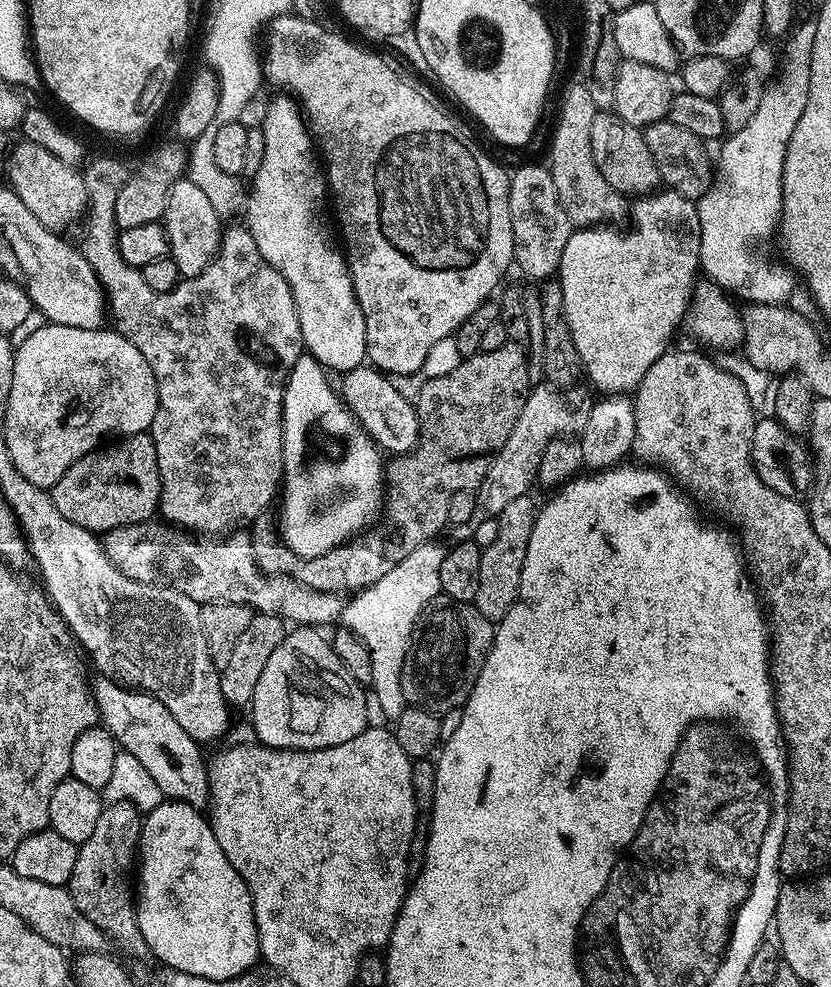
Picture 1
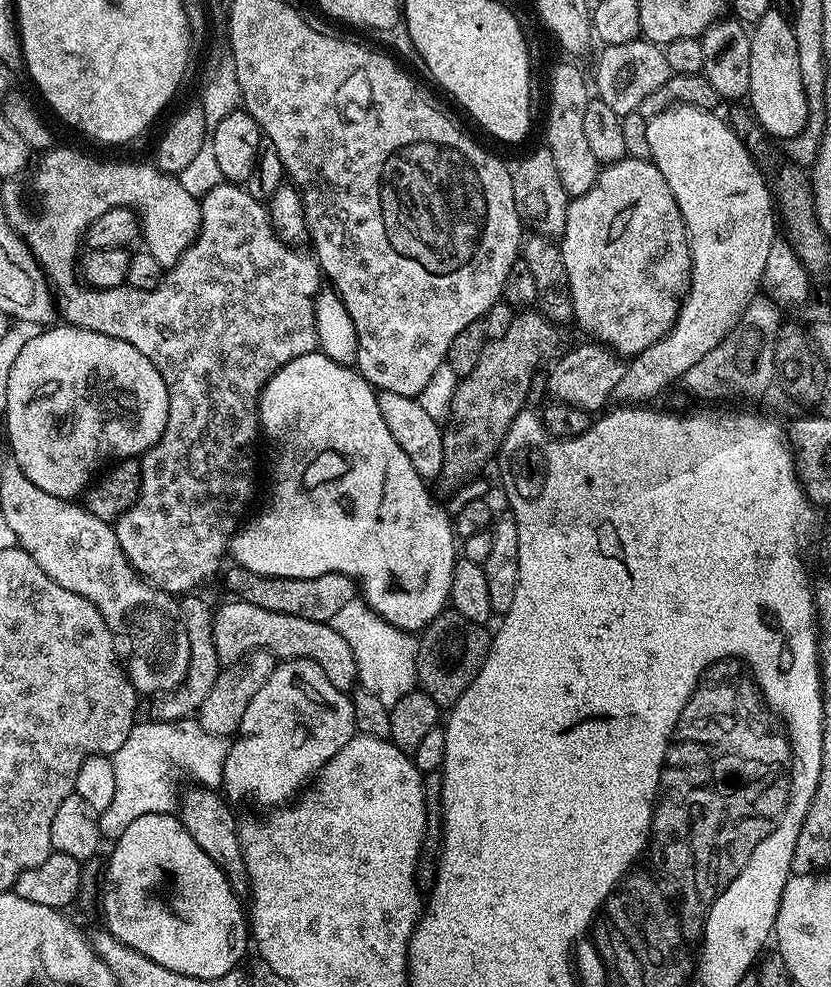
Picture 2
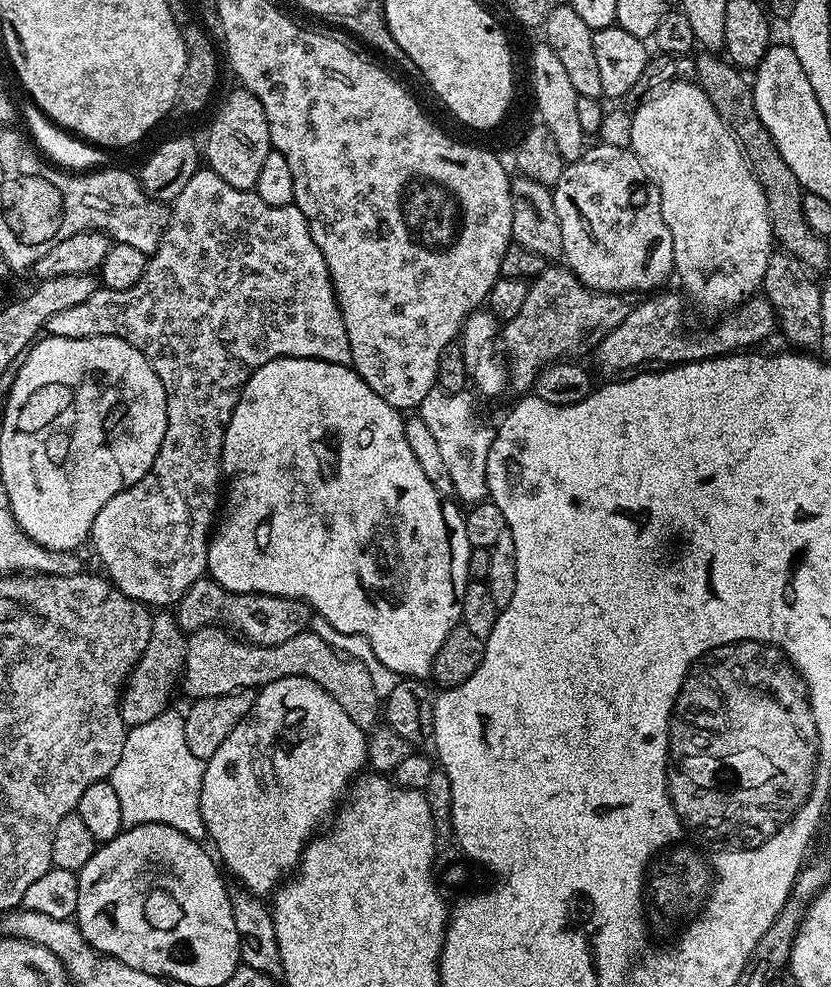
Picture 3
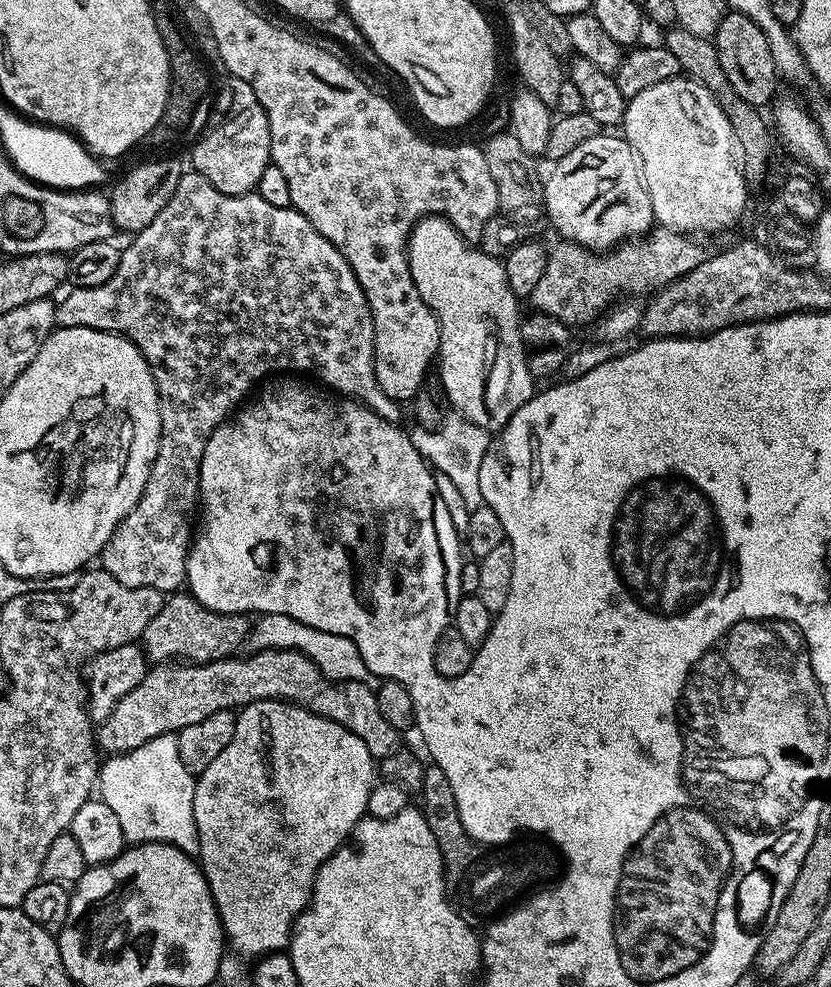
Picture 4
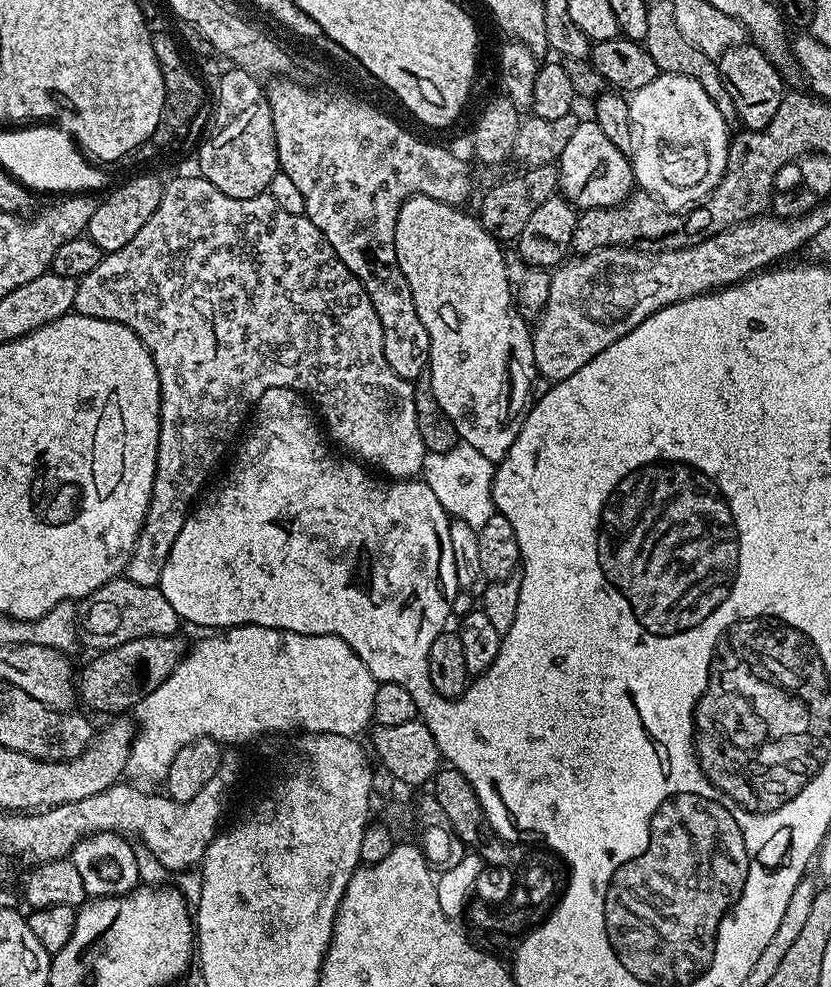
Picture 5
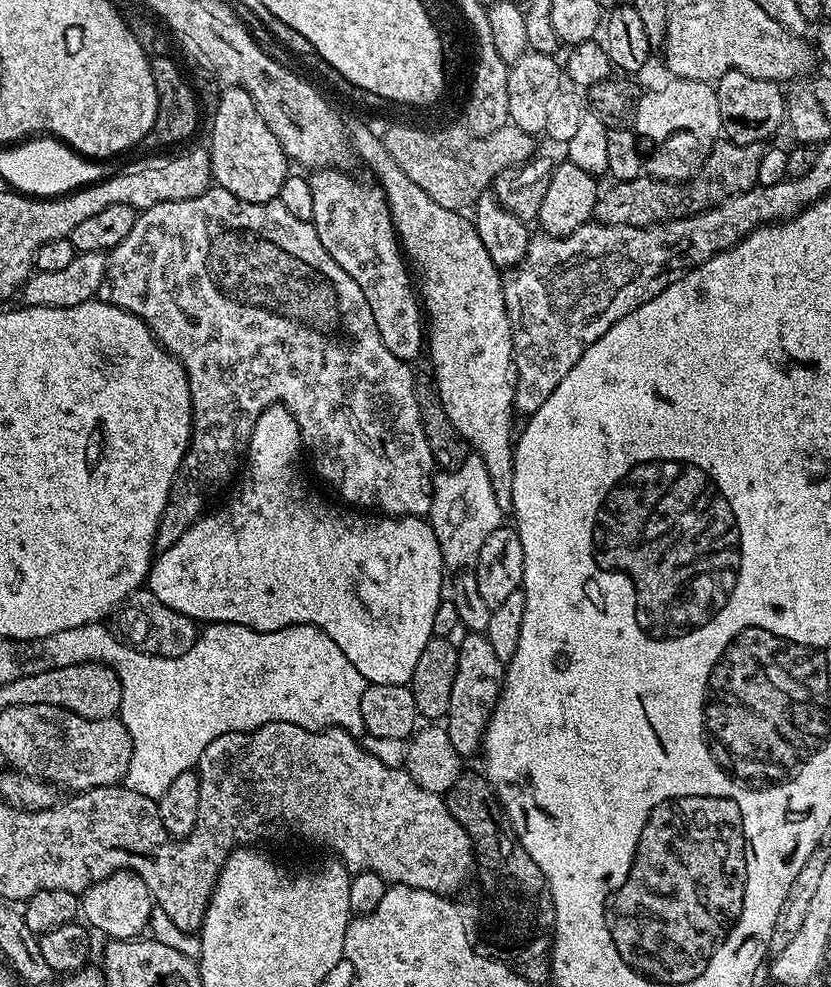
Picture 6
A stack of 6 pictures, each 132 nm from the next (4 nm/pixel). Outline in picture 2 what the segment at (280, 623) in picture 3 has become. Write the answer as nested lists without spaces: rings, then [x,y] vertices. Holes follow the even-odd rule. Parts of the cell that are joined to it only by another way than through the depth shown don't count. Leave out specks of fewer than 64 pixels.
[[[232,566],[228,573],[225,571],[224,584],[229,588],[229,593],[235,594],[239,599],[250,602],[254,606],[262,606],[262,610],[272,610],[278,614],[293,615],[294,618],[308,618],[314,622],[329,623],[334,618],[334,614],[338,614],[338,610],[342,610],[342,606],[346,606],[346,602],[357,599],[357,585],[348,576],[342,574],[322,574],[318,578],[310,578],[309,580],[273,580],[267,576],[259,576],[253,572],[248,572],[245,568]]]

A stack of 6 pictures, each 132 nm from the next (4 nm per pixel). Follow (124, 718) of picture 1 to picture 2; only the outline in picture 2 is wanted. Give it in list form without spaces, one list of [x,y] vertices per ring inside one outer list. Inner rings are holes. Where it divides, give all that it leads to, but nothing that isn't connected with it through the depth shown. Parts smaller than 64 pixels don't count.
[[[208,786],[196,787],[200,788],[194,789],[185,800],[183,797],[182,807],[178,812],[180,820],[186,826],[186,830],[190,830],[190,838],[194,838],[194,842],[198,842],[198,846],[202,846],[202,850],[206,850],[210,858],[214,858],[222,874],[226,874],[234,894],[241,898],[247,897],[252,887],[250,874],[246,870],[246,858],[240,845],[238,819],[236,820],[235,814],[228,809],[229,801],[219,791],[211,792]]]

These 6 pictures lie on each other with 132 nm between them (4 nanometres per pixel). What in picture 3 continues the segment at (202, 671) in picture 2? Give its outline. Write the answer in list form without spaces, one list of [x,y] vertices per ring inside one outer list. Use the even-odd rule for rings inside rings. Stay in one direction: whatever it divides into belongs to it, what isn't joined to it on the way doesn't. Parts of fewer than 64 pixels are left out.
[[[160,610],[152,617],[150,642],[142,650],[142,658],[133,666],[120,697],[120,713],[129,728],[142,726],[158,714],[169,711],[172,691],[178,688],[184,671],[184,659],[188,653],[186,633],[176,621],[175,615],[168,610]]]

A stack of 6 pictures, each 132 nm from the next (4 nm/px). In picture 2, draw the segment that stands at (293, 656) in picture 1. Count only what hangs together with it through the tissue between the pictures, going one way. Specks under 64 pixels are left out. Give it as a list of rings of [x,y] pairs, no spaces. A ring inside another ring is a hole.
[[[309,660],[277,663],[266,686],[246,706],[240,730],[229,743],[223,795],[232,802],[257,800],[267,810],[287,805],[355,735],[352,697],[332,685],[322,666]]]

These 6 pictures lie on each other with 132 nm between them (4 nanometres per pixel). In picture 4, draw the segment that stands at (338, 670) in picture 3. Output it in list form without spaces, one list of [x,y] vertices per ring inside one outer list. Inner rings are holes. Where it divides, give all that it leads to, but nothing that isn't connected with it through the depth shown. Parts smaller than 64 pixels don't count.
[[[262,648],[251,654],[253,656],[233,654],[227,660],[211,660],[209,664],[164,662],[153,667],[146,674],[146,678],[142,678],[142,682],[138,682],[138,686],[134,686],[134,690],[130,690],[130,694],[126,694],[126,698],[122,698],[118,706],[114,706],[111,714],[95,729],[99,751],[104,754],[129,752],[142,746],[142,742],[150,742],[150,738],[179,734],[186,726],[194,726],[194,722],[202,722],[202,718],[210,714],[239,710],[259,700],[286,700],[289,704],[300,704],[314,714],[338,722],[365,742],[366,748],[375,760],[387,758],[399,749],[398,742],[401,736],[399,729],[390,725],[383,717],[382,710],[378,707],[375,689],[371,685],[329,680],[322,674],[322,670],[318,670],[318,666],[311,658],[293,648]]]

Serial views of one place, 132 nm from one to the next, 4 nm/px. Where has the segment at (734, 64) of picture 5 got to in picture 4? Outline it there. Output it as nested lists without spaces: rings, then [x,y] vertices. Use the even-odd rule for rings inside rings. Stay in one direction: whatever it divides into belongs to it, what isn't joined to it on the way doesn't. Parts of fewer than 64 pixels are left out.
[[[725,11],[720,17],[714,43],[718,50],[718,62],[722,65],[722,74],[726,74],[726,82],[734,86],[734,94],[738,94],[738,98],[750,102],[750,106],[758,109],[763,109],[764,104],[771,105],[777,95],[778,73],[774,66],[774,54],[770,54],[766,34],[758,30],[758,22],[750,22],[746,14]]]

